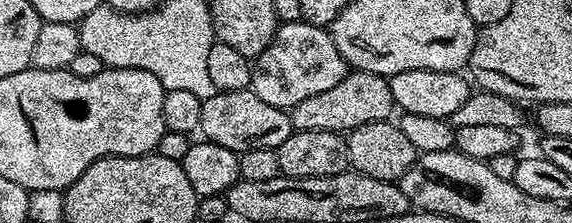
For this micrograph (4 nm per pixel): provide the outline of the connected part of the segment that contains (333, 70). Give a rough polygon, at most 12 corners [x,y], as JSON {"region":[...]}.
{"region":[[278,24],[253,93],[292,111],[347,72],[328,28]]}

